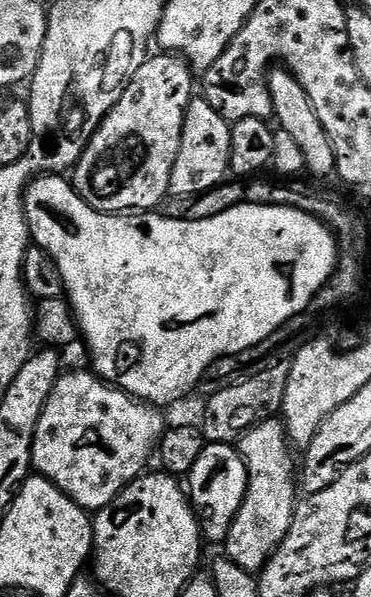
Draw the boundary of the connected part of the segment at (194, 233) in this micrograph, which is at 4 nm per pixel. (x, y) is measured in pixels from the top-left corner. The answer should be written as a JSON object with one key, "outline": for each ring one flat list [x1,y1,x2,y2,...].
{"outline":[[46,174,29,183,25,190,25,220,29,224,29,236,36,246,51,256,51,260,55,260,55,268,59,268,59,276,63,276,64,297,68,298,73,307,80,337,89,345,89,354,93,357,92,373,109,385,125,391,134,400,140,400,153,408,166,408,172,402,187,397,200,384,201,377,208,372,212,362,229,358,232,354,233,357,240,356,244,350,257,348,260,342,267,341,276,330,283,329,296,314,304,315,308,311,313,297,327,284,338,264,339,243,334,231,316,214,308,214,306,210,296,210,290,206,244,205,233,206,222,214,210,213,208,216,189,218,168,218,162,212,101,214,81,199,68,177]]}

